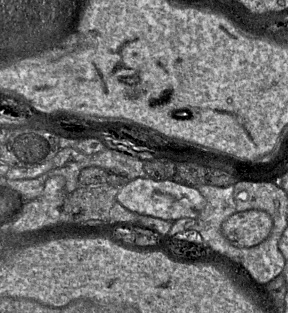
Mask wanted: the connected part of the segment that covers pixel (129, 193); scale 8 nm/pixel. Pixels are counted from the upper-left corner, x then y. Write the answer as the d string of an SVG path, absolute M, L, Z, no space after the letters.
M136 178L119 189L116 201L129 211L167 221L197 218L206 206L206 199L196 187L176 183L170 179Z

